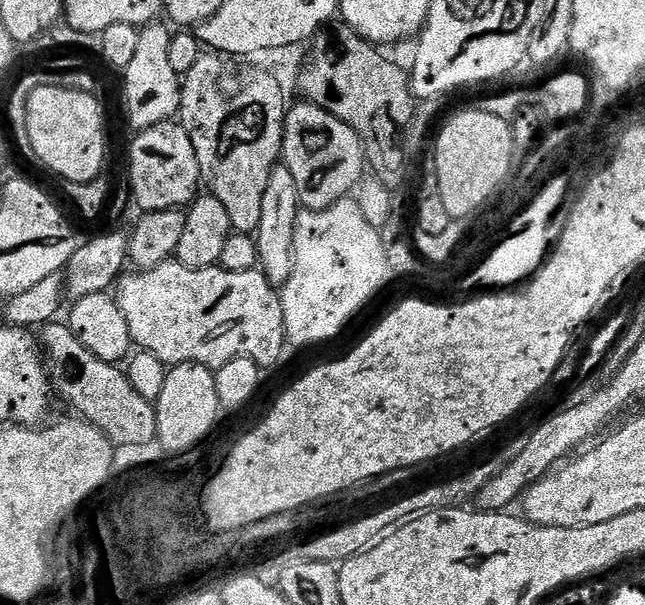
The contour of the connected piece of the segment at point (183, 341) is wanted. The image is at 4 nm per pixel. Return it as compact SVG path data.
M173 258L133 273L133 276L121 275L114 295L137 349L153 352L169 366L201 364L215 370L226 366L226 362L250 358L261 369L268 370L271 364L279 362L286 349L284 311L277 287L269 283L263 272L256 268L245 272L227 272L219 266L191 268L182 266Z

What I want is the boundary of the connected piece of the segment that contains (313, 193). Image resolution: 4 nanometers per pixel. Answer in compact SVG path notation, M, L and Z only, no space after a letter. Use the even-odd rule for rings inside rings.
M298 100L285 111L281 157L292 172L305 211L320 212L347 197L366 170L363 141L355 130L317 104L305 100Z

